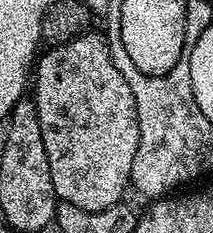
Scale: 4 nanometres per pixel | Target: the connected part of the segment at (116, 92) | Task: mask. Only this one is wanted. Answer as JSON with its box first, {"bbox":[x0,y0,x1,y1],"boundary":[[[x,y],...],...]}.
{"bbox":[34,29,140,211],"boundary":[[[96,29],[57,47],[48,47],[45,52],[34,63],[34,102],[38,125],[42,125],[46,161],[50,161],[50,181],[54,181],[57,200],[78,205],[78,209],[101,211],[121,202],[125,198],[124,190],[130,187],[134,153],[138,153],[140,136],[134,93],[130,93],[126,77],[122,77],[118,65],[114,65],[107,38],[101,32],[99,35]]]}

